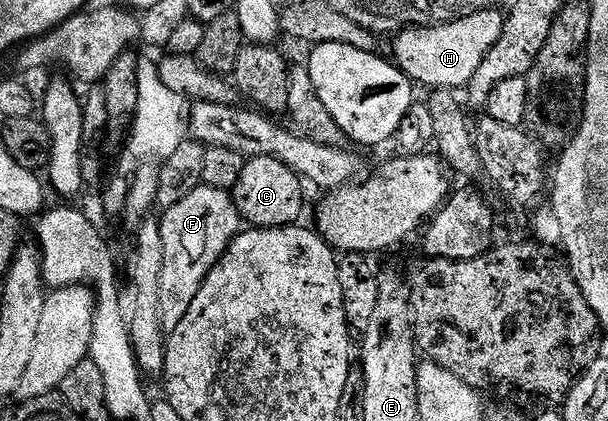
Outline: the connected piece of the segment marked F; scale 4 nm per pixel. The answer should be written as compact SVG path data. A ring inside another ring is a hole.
M203 185L161 215L164 216L159 216L158 222L162 229L166 261L160 278L158 305L164 330L169 332L178 329L178 321L186 317L186 309L190 309L190 301L198 297L198 289L206 281L210 269L214 269L233 239L240 234L242 220L229 192Z

